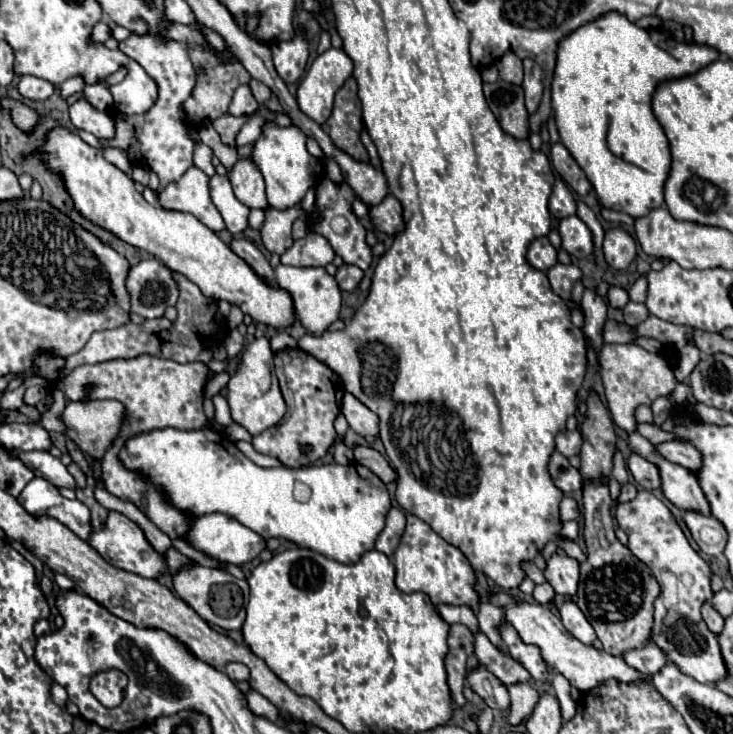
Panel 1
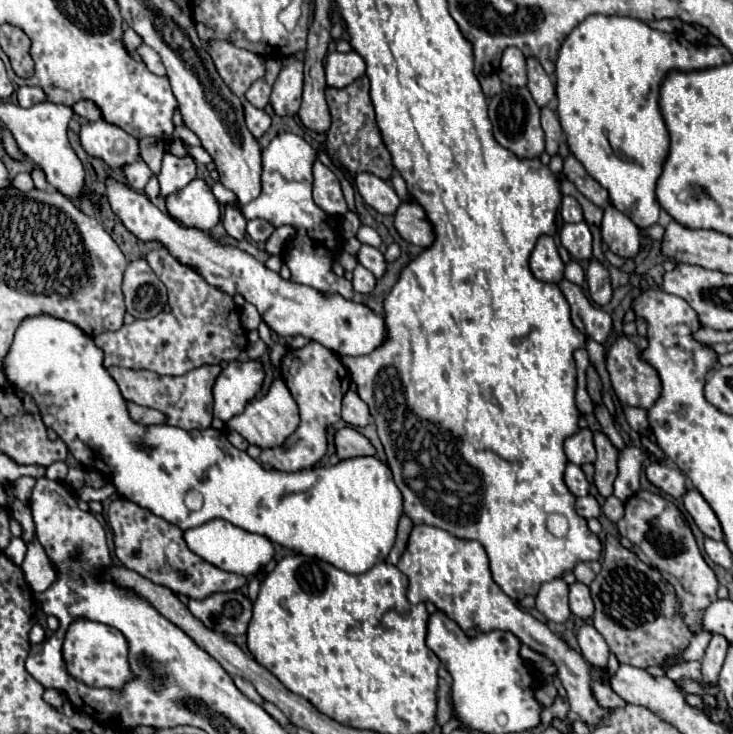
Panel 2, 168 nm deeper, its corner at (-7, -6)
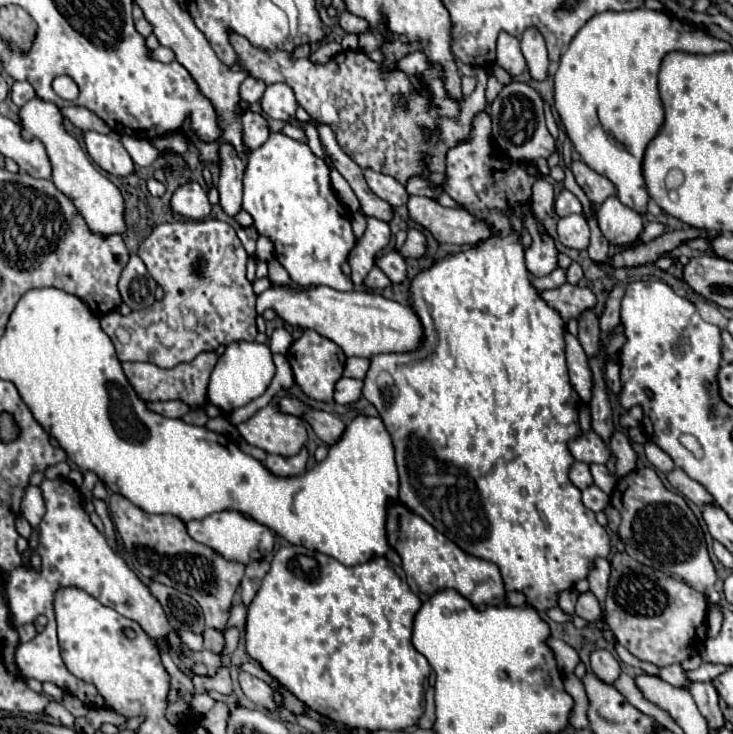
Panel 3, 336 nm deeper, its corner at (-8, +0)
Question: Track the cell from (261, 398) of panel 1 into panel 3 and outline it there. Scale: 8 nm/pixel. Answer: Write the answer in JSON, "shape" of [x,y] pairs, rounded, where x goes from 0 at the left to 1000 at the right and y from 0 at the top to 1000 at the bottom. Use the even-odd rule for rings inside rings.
{"shape":[[[378,546],[353,557],[342,571],[323,579],[329,595],[362,617],[402,620],[419,604],[419,587],[405,565],[386,563]]]}

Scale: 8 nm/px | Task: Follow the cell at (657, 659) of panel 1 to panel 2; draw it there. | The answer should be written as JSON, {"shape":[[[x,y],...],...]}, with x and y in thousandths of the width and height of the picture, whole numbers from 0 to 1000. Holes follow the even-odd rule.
{"shape":[[[960,860],[950,862],[947,871],[941,873],[939,884],[933,884],[933,890],[930,890],[930,901],[944,901],[944,898],[952,898],[952,901],[955,901],[955,898],[960,895],[960,887],[963,887],[969,871],[971,871],[969,862],[960,862]]]}

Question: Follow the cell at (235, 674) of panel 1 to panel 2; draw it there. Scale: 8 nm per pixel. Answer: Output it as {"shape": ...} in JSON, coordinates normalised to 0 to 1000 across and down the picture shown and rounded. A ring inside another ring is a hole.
{"shape":[[[319,922],[319,931],[322,931],[322,936],[325,936],[341,955],[347,955],[347,958],[352,958],[352,960],[360,958],[360,952],[352,947],[352,941],[347,939],[347,933],[344,933],[341,928],[336,928],[336,925],[330,925],[330,922]]]}

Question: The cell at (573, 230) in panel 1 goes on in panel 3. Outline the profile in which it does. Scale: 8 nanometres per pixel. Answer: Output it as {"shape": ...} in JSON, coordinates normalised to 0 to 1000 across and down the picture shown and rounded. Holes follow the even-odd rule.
{"shape":[[[774,293],[763,298],[763,328],[779,339],[801,339],[804,334],[804,307],[795,293]]]}

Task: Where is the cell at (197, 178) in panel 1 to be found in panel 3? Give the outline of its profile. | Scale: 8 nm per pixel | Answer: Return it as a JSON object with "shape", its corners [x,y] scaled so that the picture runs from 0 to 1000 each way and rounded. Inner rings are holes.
{"shape":[[[258,247],[239,257],[233,285],[258,298],[280,298],[288,290],[288,277],[282,271],[282,260],[271,249]]]}

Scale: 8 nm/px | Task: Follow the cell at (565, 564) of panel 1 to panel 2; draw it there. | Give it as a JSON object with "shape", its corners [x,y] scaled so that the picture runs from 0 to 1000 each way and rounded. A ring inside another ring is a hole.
{"shape":[[[797,794],[778,797],[778,832],[791,843],[808,843],[810,822],[805,813],[805,802]]]}

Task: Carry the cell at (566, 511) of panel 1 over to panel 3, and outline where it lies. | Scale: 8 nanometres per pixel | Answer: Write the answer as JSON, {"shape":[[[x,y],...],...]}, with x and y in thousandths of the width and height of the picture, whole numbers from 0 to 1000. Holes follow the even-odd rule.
{"shape":[[[806,661],[795,669],[795,688],[806,696],[823,696],[831,688],[831,674],[825,674],[814,661]]]}

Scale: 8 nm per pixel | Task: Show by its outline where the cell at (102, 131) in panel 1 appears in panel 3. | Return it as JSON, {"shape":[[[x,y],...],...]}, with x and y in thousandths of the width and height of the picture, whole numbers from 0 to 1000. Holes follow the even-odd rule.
{"shape":[[[119,178],[116,181],[116,200],[121,214],[146,236],[151,238],[179,238],[181,236],[181,219],[173,208],[173,203],[165,195],[165,184],[151,178],[151,181],[132,181],[132,178]]]}

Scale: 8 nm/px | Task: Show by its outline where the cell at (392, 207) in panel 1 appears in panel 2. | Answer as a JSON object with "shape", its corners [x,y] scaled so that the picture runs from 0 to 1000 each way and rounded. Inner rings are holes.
{"shape":[[[565,274],[548,277],[543,282],[538,307],[540,307],[540,315],[548,320],[548,326],[570,337],[587,337],[595,326],[589,315],[589,304],[581,296],[581,287],[576,285],[576,279]]]}

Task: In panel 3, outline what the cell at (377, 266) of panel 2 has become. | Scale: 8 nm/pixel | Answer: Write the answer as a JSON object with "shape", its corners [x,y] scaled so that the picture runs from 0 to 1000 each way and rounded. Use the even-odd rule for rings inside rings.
{"shape":[[[531,342],[512,353],[512,361],[536,383],[547,386],[553,380],[553,356],[542,342]]]}

